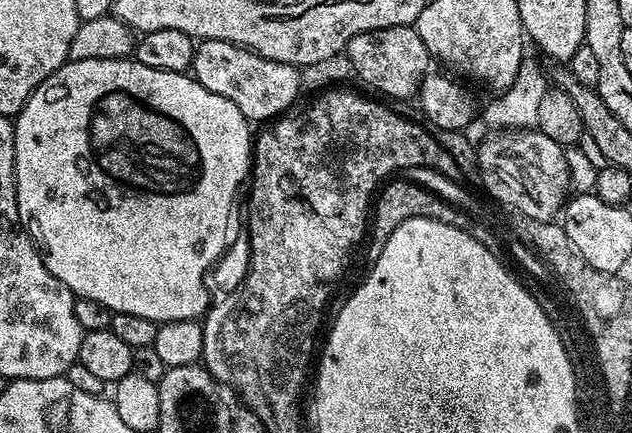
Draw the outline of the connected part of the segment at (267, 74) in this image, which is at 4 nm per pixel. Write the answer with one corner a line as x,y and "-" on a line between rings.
204,39
195,48
191,71
195,80
209,89
209,93
217,93
217,97
233,101
233,105
237,105
237,109
241,109
243,116
252,124
263,125
274,121
296,106
300,72
287,63
269,61
247,47
239,47
229,41

